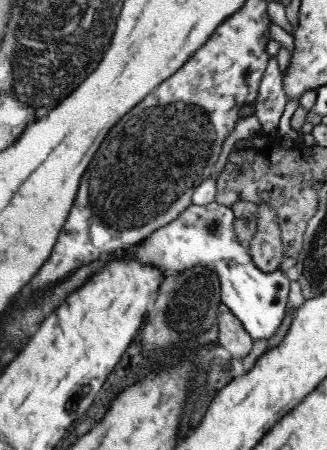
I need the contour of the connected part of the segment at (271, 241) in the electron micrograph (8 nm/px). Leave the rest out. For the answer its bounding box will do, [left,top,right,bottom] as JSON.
[247,203,284,273]

